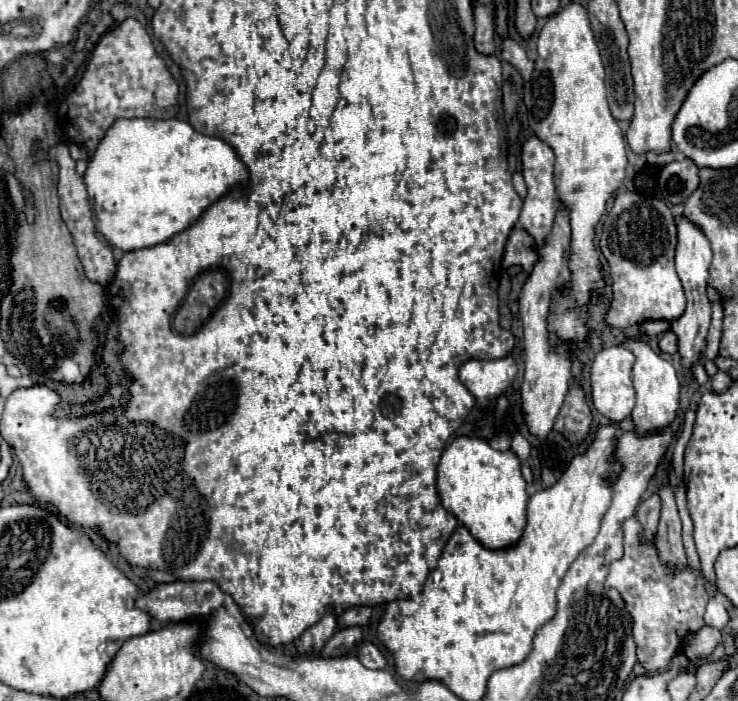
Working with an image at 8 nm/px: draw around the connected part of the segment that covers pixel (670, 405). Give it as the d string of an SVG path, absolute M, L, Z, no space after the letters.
M628 338L620 346L628 348L634 356L634 368L632 368L632 380L634 380L634 390L636 390L636 406L632 410L632 418L636 424L638 432L652 432L652 430L662 430L666 428L674 418L676 410L680 404L680 380L676 376L674 366L658 356L650 344L642 338Z

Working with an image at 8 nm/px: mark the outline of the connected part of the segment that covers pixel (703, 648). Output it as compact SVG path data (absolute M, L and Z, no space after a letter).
M704 626L702 630L686 636L684 640L684 652L690 660L704 660L712 654L712 650L720 644L722 640L722 632L712 628L712 626Z

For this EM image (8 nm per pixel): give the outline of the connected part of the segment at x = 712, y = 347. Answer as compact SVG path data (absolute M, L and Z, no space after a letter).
M714 302L712 304L712 324L710 324L710 332L708 332L708 346L706 346L706 352L704 356L708 360L716 360L718 356L718 350L720 350L720 336L722 336L722 304L720 302Z

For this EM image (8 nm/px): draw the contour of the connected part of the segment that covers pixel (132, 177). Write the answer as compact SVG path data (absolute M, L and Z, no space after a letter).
M120 118L106 130L98 148L88 158L88 168L82 178L90 202L94 200L96 230L112 248L138 250L162 244L192 226L198 216L232 186L244 186L248 182L248 170L224 140L200 134L184 120Z

